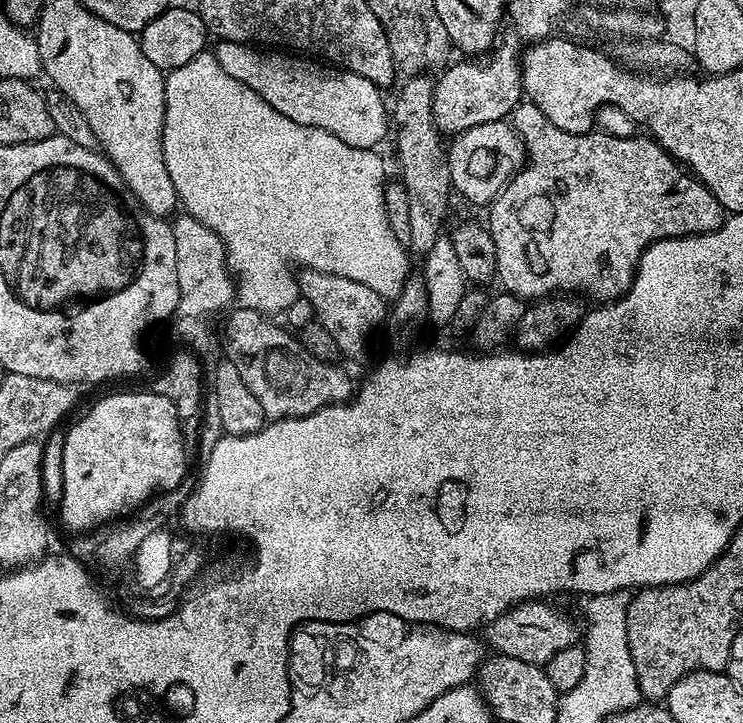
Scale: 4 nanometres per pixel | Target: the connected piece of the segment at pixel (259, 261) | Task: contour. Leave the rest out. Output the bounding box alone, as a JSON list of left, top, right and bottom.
[164,50,410,314]

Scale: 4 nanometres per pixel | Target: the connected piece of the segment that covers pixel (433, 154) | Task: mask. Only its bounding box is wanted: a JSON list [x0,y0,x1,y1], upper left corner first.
[392,74,452,258]

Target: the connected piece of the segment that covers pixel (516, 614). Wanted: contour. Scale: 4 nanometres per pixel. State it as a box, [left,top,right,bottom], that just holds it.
[482,599,577,666]

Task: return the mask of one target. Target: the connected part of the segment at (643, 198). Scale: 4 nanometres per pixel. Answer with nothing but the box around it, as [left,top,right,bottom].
[486,102,726,302]

